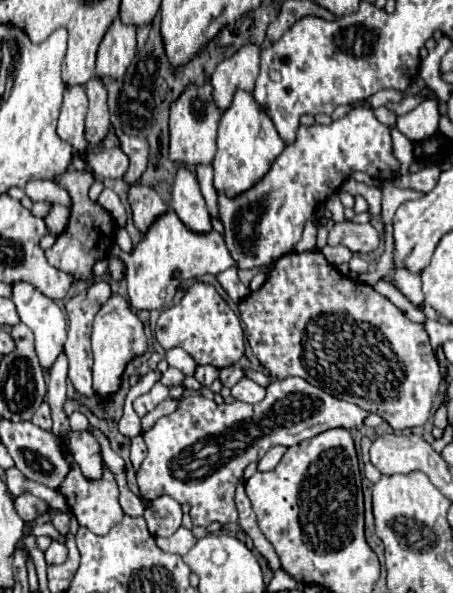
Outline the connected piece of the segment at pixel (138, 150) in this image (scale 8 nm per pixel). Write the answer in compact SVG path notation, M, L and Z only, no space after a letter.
M117 133L121 149L125 151L125 155L129 157L129 169L123 177L125 183L135 183L137 181L137 169L143 169L147 165L147 153L149 153L149 145L145 139L139 137L131 137L125 133Z

